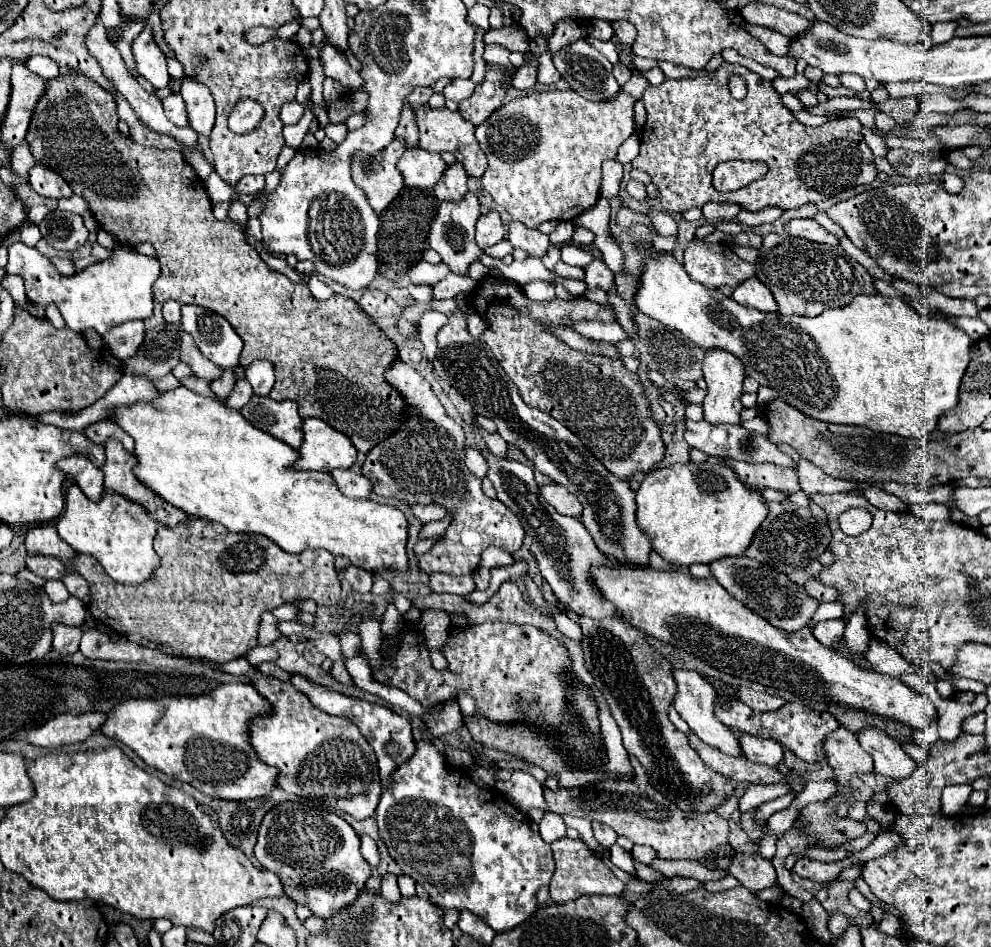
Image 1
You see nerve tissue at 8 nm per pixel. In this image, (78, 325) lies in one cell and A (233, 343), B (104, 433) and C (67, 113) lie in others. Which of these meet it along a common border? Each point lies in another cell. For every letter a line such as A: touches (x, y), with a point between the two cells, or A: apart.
A: apart
B: apart
C: touches (156, 279)

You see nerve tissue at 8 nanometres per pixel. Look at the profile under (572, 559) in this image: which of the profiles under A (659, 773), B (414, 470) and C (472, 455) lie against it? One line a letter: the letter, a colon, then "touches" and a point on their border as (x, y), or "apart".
A: touches (597, 618)
B: touches (513, 513)
C: touches (486, 460)

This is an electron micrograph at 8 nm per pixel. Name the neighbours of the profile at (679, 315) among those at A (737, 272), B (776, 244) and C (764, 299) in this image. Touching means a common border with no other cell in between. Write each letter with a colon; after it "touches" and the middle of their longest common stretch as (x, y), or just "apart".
A: touches (697, 281)
B: touches (825, 309)
C: touches (751, 307)

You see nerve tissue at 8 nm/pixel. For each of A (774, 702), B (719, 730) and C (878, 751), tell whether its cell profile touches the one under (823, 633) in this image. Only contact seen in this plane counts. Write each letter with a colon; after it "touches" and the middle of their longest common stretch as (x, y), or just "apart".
A: apart
B: apart
C: apart

